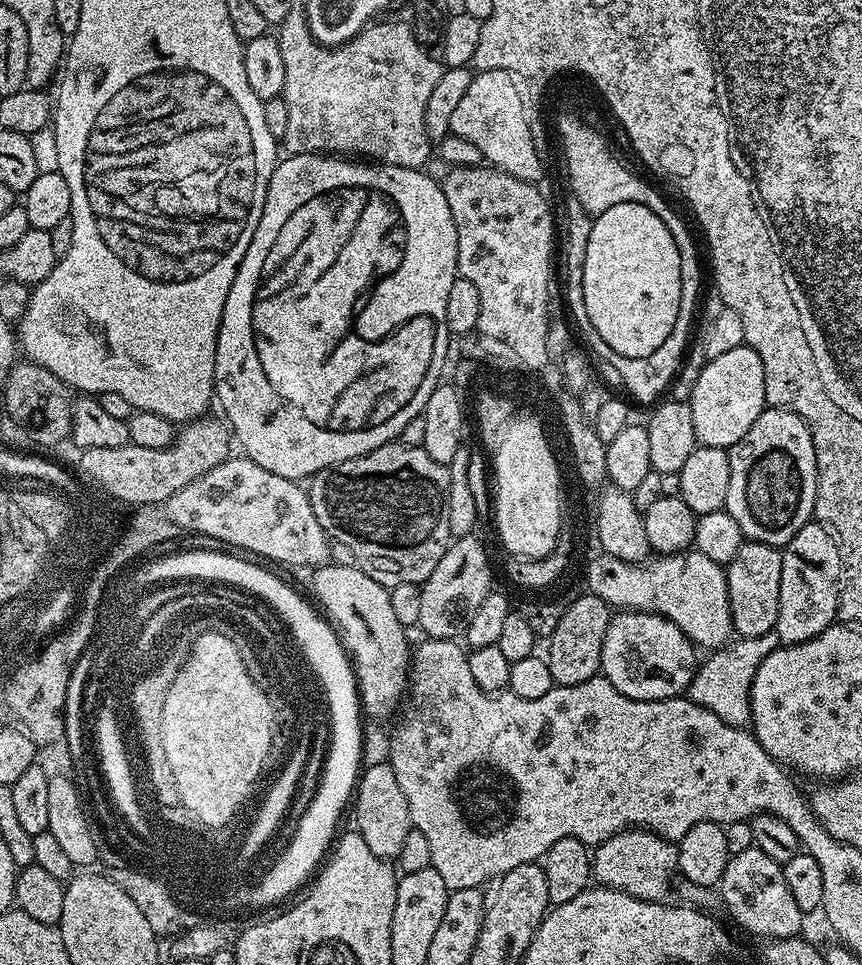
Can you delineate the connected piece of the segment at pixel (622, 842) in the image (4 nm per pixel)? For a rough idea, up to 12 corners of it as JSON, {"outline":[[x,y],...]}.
{"outline":[[642,828],[595,845],[597,885],[663,901],[678,848]]}

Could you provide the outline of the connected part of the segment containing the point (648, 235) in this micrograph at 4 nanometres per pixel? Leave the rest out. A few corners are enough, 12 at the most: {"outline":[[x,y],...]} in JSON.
{"outline":[[635,200],[593,219],[580,277],[605,341],[637,358],[674,330],[680,255]]}

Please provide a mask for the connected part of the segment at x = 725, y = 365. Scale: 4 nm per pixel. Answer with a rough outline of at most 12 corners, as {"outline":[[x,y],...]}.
{"outline":[[762,358],[707,361],[687,401],[700,446],[730,449],[765,410]]}

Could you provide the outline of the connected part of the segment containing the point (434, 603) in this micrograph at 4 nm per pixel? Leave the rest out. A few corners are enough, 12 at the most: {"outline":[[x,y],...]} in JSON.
{"outline":[[476,534],[453,539],[420,589],[425,637],[467,633],[493,587]]}

